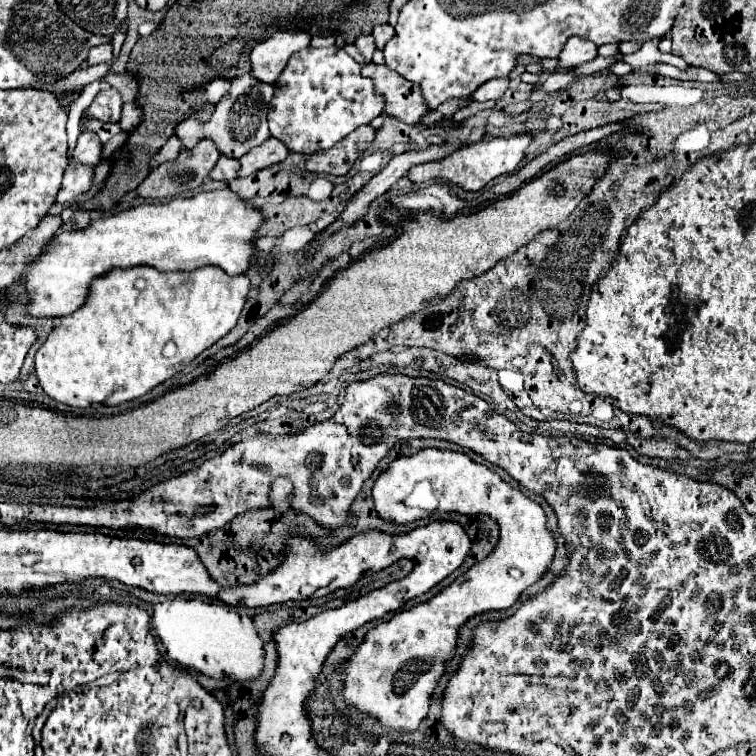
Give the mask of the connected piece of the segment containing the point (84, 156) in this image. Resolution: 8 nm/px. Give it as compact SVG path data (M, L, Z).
M81 133L75 147L75 159L85 165L97 165L101 159L101 149L103 143L95 133Z

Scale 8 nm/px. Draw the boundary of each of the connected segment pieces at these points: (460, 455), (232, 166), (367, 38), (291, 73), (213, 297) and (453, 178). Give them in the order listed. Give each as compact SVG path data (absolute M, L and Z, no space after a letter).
M425 447L425 449L419 449L415 455L397 457L377 477L373 485L373 501L375 501L377 513L383 519L391 519L395 523L409 523L419 517L427 517L429 513L435 513L439 509L473 509L477 513L485 513L493 517L501 529L499 543L495 545L489 557L485 557L483 561L477 561L471 569L459 575L449 587L445 587L433 599L423 601L411 609L399 611L389 621L383 621L371 631L367 631L365 639L359 643L355 653L345 661L343 675L341 675L345 703L361 713L371 715L373 719L379 721L379 725L387 729L411 733L411 731L417 731L419 723L425 719L429 711L429 697L439 677L445 671L447 659L451 659L453 655L457 629L473 615L511 607L519 599L519 595L547 571L555 553L555 539L551 531L547 529L547 519L539 503L525 497L519 489L511 487L509 483L505 483L497 473L493 473L485 465L471 461L463 451Z
M221 155L217 165L215 165L215 169L211 171L211 179L231 181L231 179L237 179L237 173L239 173L239 161Z
M359 35L353 45L355 45L357 51L363 55L363 59L369 63L369 61L371 61L371 55L373 55L373 51L375 51L373 37L371 37L371 35Z
M339 47L329 49L303 49L291 55L285 71L275 81L275 93L269 101L269 131L271 137L281 139L291 151L311 155L319 149L331 149L337 141L347 137L361 125L371 123L375 117L383 113L383 95L375 93L375 83L369 77L361 75L361 65L349 57Z
M149 265L131 269L111 269L91 281L87 301L71 315L55 319L55 327L35 353L35 375L41 389L51 399L69 407L89 407L93 403L119 405L137 399L179 373L199 353L227 335L247 299L249 277L227 275L219 267L199 267L193 271L163 273Z
M521 133L521 135L483 139L479 143L463 145L459 151L451 153L449 157L445 157L441 161L431 161L431 163L415 165L409 171L409 179L413 183L429 183L429 181L441 179L441 181L447 181L451 185L459 185L459 187L463 187L467 191L479 191L481 187L485 187L495 177L513 173L521 165L521 161L525 159L525 151L531 145L531 141L533 141L533 137L529 133Z

